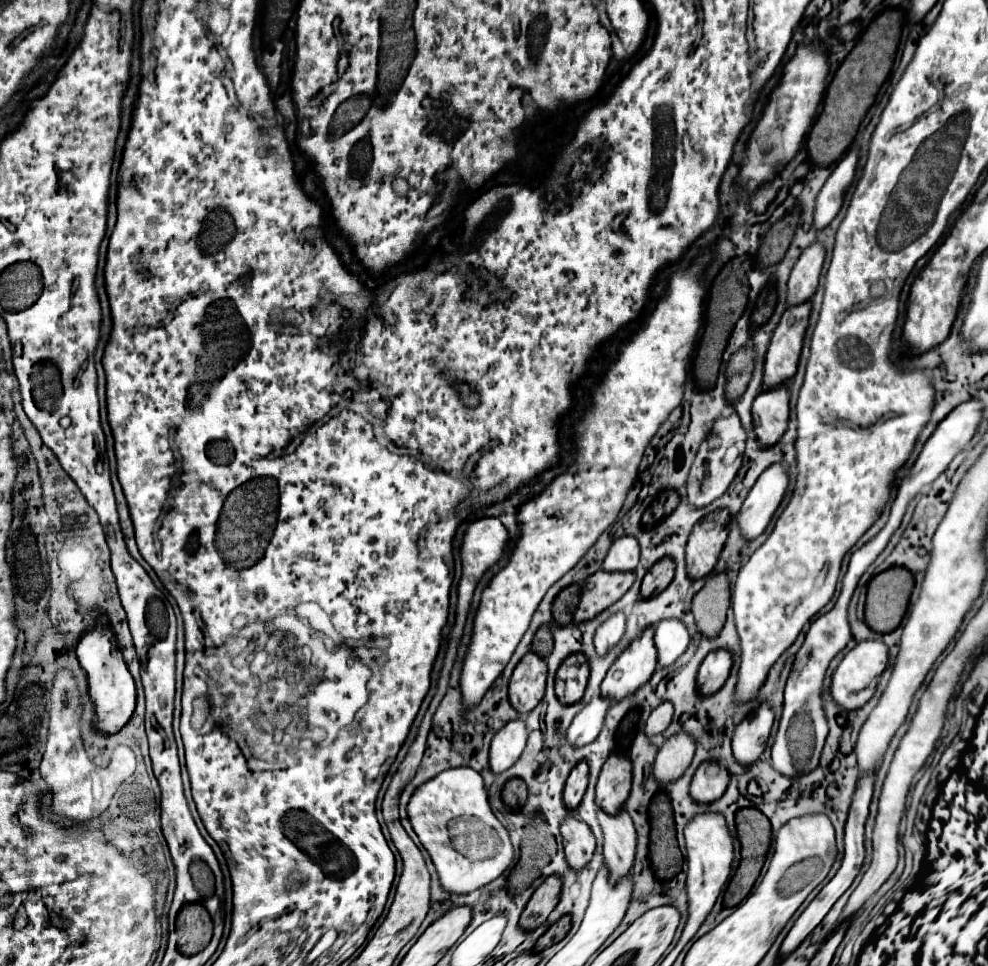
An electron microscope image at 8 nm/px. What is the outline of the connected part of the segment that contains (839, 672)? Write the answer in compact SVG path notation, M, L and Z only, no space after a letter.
M867 639L867 641L857 643L857 645L843 657L843 661L839 663L839 667L837 667L835 673L833 673L831 697L833 697L843 709L847 709L847 711L853 711L853 709L863 707L863 705L875 695L877 683L879 683L879 679L881 679L881 673L887 669L887 663L889 663L889 647L887 647L883 641Z

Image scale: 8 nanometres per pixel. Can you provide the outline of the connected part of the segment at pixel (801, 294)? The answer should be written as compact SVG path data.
M815 241L811 243L795 263L791 277L789 277L789 293L787 303L799 305L803 301L809 301L819 285L819 275L825 261L825 247L823 243Z

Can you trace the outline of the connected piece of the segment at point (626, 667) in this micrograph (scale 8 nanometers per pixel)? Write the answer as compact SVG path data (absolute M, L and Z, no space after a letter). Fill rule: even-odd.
M655 625L647 627L627 649L617 657L617 661L609 667L607 677L603 679L601 691L613 701L635 693L657 667L657 649L655 649Z

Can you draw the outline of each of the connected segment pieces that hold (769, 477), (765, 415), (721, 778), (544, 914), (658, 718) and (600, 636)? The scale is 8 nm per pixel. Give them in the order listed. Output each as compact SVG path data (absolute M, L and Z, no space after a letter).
M773 463L753 485L745 505L735 515L737 523L741 525L741 533L747 539L759 537L765 527L769 525L773 513L777 511L779 503L783 501L789 487L789 473L783 463Z
M781 383L769 393L761 391L753 403L753 423L757 439L763 445L773 445L785 431L789 423L789 387Z
M705 761L697 767L691 781L691 797L699 803L719 799L729 783L729 769L717 761Z
M557 875L547 877L529 899L521 915L521 925L525 925L525 929L535 929L537 925L545 923L549 913L557 907L559 895L561 895L561 879Z
M661 703L657 709L653 709L653 713L651 713L649 721L647 721L645 733L649 733L649 735L663 733L669 727L671 717L673 717L673 705L671 703Z
M619 611L619 613L611 615L607 621L603 621L599 625L599 629L595 631L595 649L597 649L597 653L603 655L613 645L617 645L623 633L625 633L625 615Z

